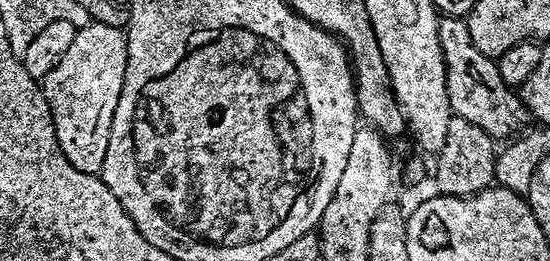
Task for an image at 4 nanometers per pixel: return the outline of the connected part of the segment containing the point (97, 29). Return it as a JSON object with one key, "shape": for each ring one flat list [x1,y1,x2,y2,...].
{"shape":[[90,22,77,30,67,54,59,58,59,66,40,81,41,91,47,98,51,118,55,126,55,138,71,166,92,176,100,173,103,158,107,158,107,142,111,138,111,122,115,118,115,106,119,106,119,94,123,90,123,78,127,70,126,33,115,26]]}

